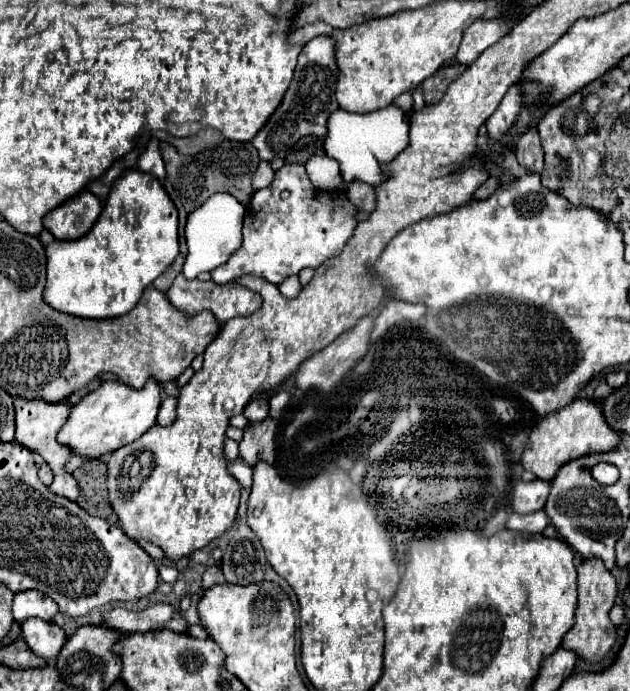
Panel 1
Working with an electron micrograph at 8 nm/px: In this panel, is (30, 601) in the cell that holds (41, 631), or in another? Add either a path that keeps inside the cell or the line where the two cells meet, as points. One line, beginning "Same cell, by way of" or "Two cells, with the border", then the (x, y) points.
Two cells, with the border (20, 624), (23, 621), (26, 621), (30, 618), (39, 618), (43, 621), (52, 622)

